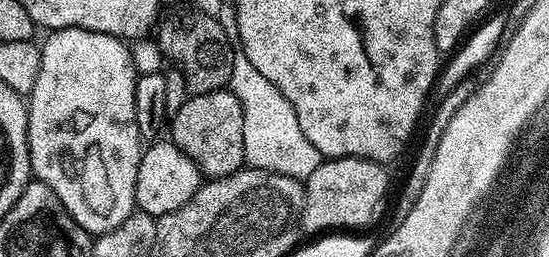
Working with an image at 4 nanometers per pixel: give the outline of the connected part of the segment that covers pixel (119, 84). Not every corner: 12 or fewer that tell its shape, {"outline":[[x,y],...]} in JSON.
{"outline":[[41,42],[33,176],[91,235],[135,212],[127,42]]}

